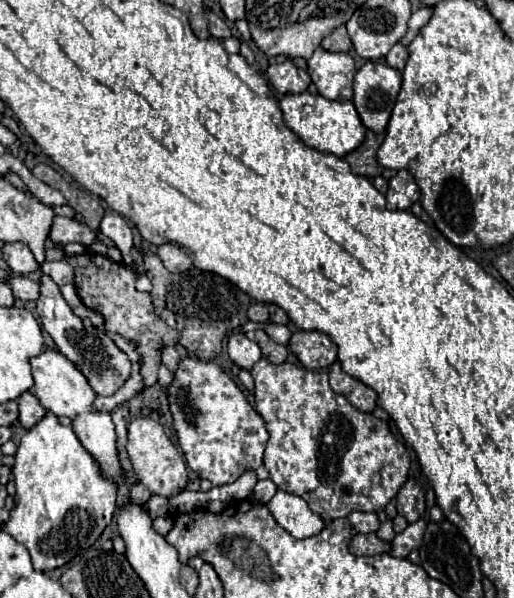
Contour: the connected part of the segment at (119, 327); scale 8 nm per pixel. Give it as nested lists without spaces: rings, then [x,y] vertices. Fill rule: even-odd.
[[[47,246],[45,252],[47,260],[69,260],[75,270],[75,286],[77,294],[81,296],[83,304],[91,310],[97,310],[105,318],[105,330],[121,334],[127,340],[135,340],[139,344],[137,352],[143,356],[143,366],[141,366],[141,376],[145,388],[153,386],[157,382],[157,370],[161,362],[161,346],[169,344],[173,346],[177,342],[177,332],[173,332],[155,312],[151,304],[151,296],[145,292],[135,290],[135,280],[137,274],[131,272],[125,264],[115,264],[105,256],[99,254],[81,254],[75,258],[67,258],[61,248],[57,246]]]

